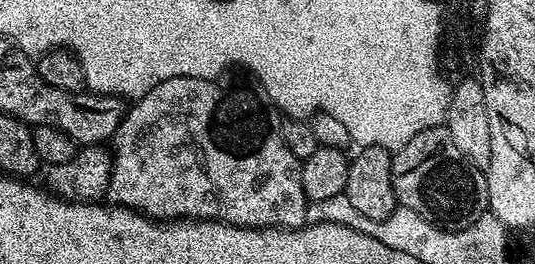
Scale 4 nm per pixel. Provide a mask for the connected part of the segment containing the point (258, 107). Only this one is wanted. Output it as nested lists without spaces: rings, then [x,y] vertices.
[[[187,76],[163,80],[159,84],[155,84],[155,88],[151,88],[151,92],[136,99],[126,109],[125,115],[121,117],[119,128],[111,139],[113,167],[109,177],[108,201],[118,206],[125,206],[129,210],[135,210],[138,214],[144,214],[145,217],[154,220],[208,220],[226,222],[232,226],[252,226],[255,230],[270,228],[298,230],[301,226],[306,225],[305,208],[307,205],[301,179],[301,162],[289,151],[287,144],[283,144],[281,118],[278,111],[272,105],[262,101],[260,97],[257,99],[255,95],[248,94],[245,90],[225,91],[223,87],[217,85],[221,84],[207,78],[188,78]]]

